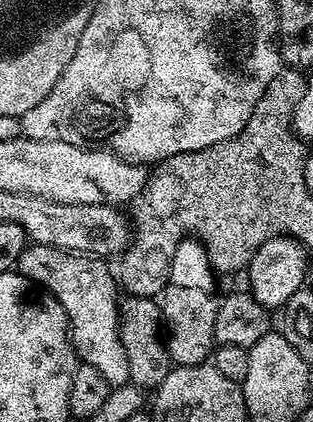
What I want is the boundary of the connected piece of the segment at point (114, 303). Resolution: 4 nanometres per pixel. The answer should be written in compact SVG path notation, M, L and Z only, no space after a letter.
M30 244L18 257L16 270L31 282L41 286L43 290L47 290L62 305L66 319L70 321L70 345L73 346L75 355L85 365L96 368L96 372L100 372L100 376L104 376L104 380L108 380L108 384L113 388L127 385L130 377L128 376L128 356L124 356L124 344L120 340L118 331L120 286L111 267L109 270L102 262L105 261L98 256L79 256L70 250Z

